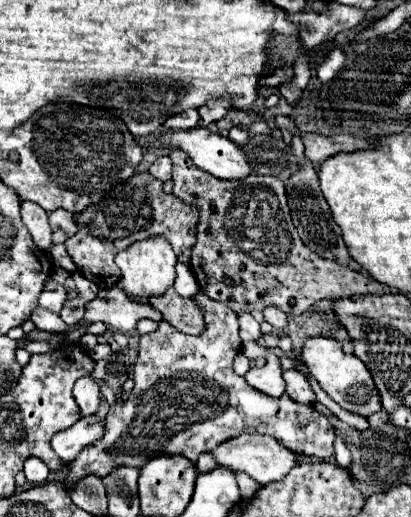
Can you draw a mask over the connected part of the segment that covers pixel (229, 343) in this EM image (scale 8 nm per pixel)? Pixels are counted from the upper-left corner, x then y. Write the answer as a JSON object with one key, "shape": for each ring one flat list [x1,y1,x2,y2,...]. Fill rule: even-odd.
{"shape":[[196,292,192,300,204,314,206,330,200,336,186,336,162,322,156,332,140,336,130,398,110,408,104,438,84,448,70,462,70,472,64,478,68,492,90,474,102,478,118,466,142,468,148,460,162,454,182,454,196,462,202,452,244,432,272,436,298,456,304,454,326,460,334,454,332,444,336,432,324,414,296,404,288,394,280,400,272,400,272,396,256,392,242,376,234,374,232,362,242,344,236,314,226,304,210,300,204,292],[224,394,228,394,226,410]]}

